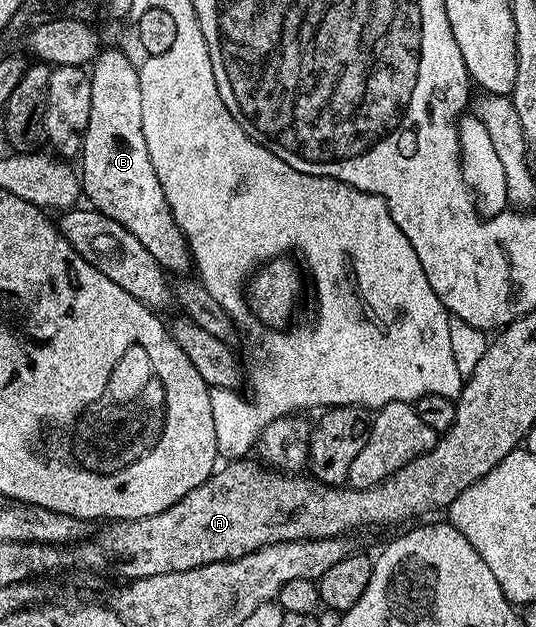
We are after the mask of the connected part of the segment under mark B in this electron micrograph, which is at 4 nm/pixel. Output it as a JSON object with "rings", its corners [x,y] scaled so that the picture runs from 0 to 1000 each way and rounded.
{"rings":[[[200,78],[181,85],[177,97],[168,104],[168,190],[160,196],[157,228],[146,246],[146,278],[155,313],[160,321],[164,314],[162,325],[170,332],[203,344],[235,368],[243,368],[304,431],[321,439],[349,437],[360,427],[358,404],[351,399],[351,384],[321,348],[302,292],[295,292],[295,279],[287,273],[287,260],[280,260],[280,241],[263,209],[261,124],[256,105],[246,105],[235,86],[216,78]]]}

